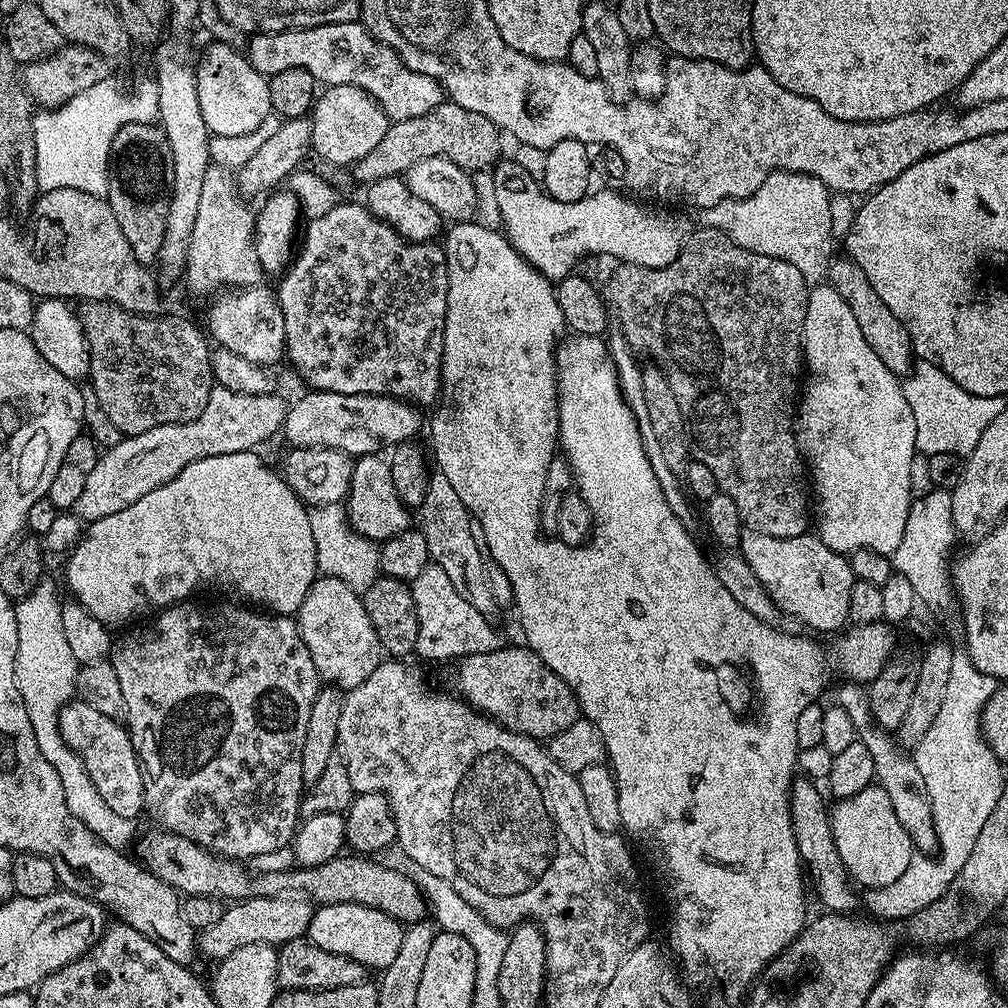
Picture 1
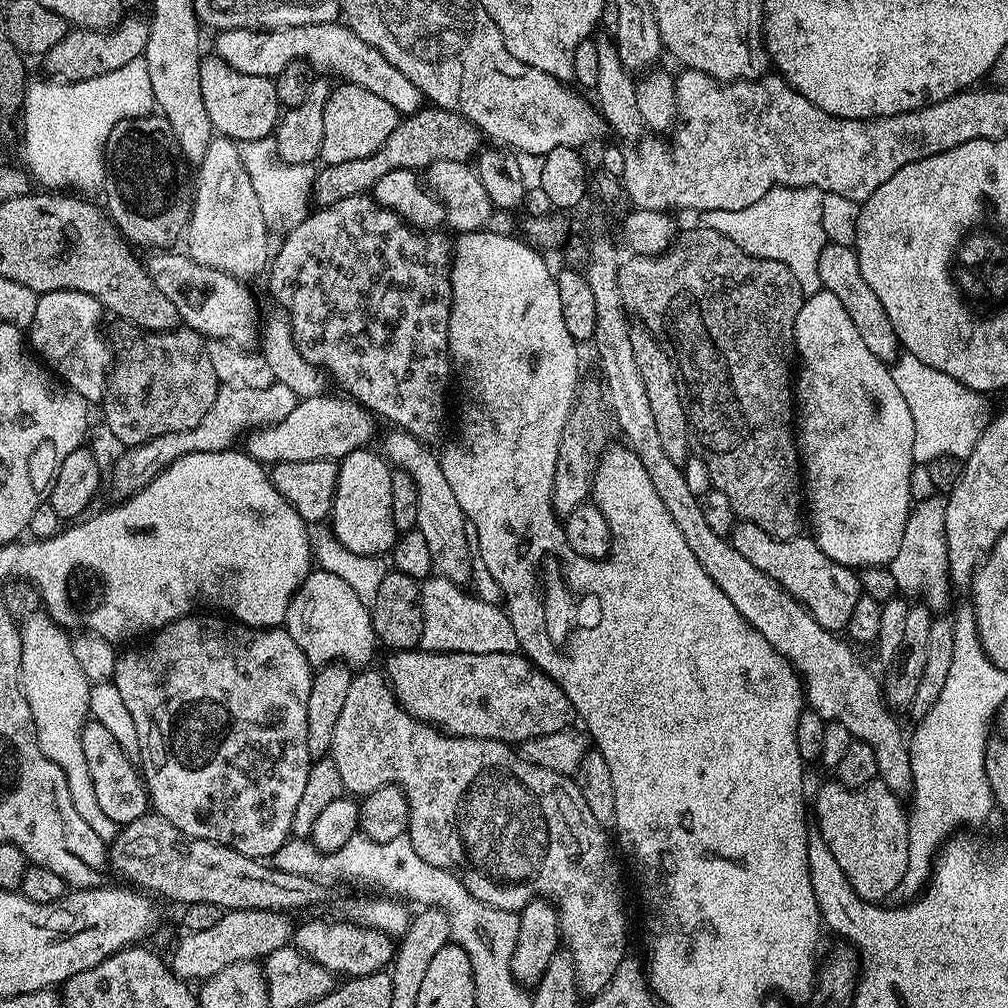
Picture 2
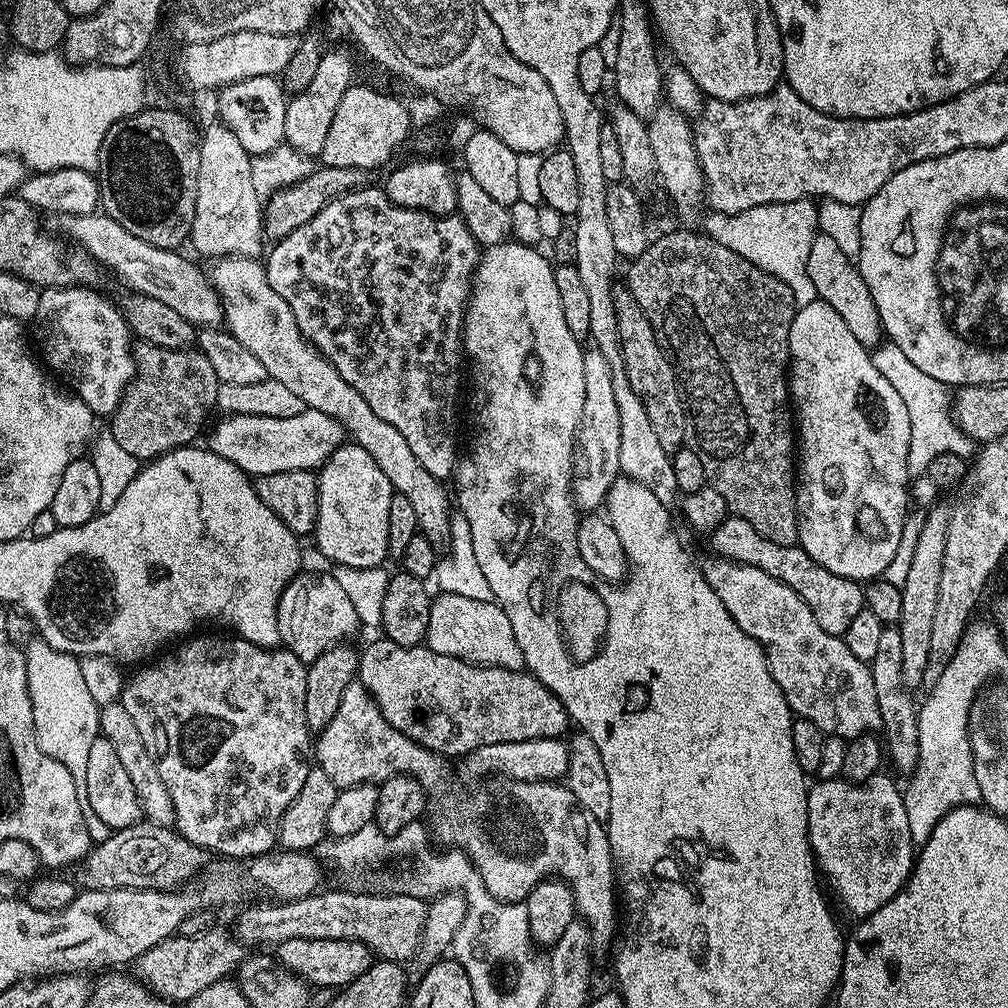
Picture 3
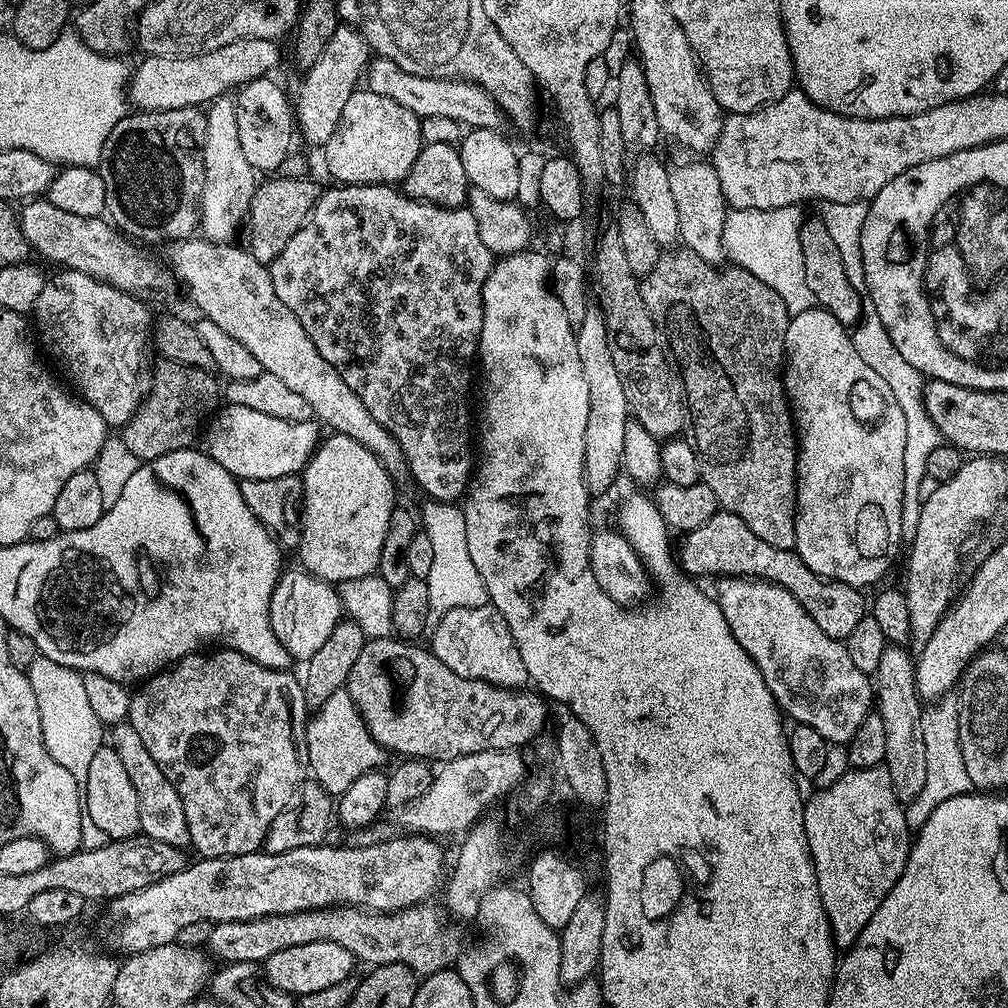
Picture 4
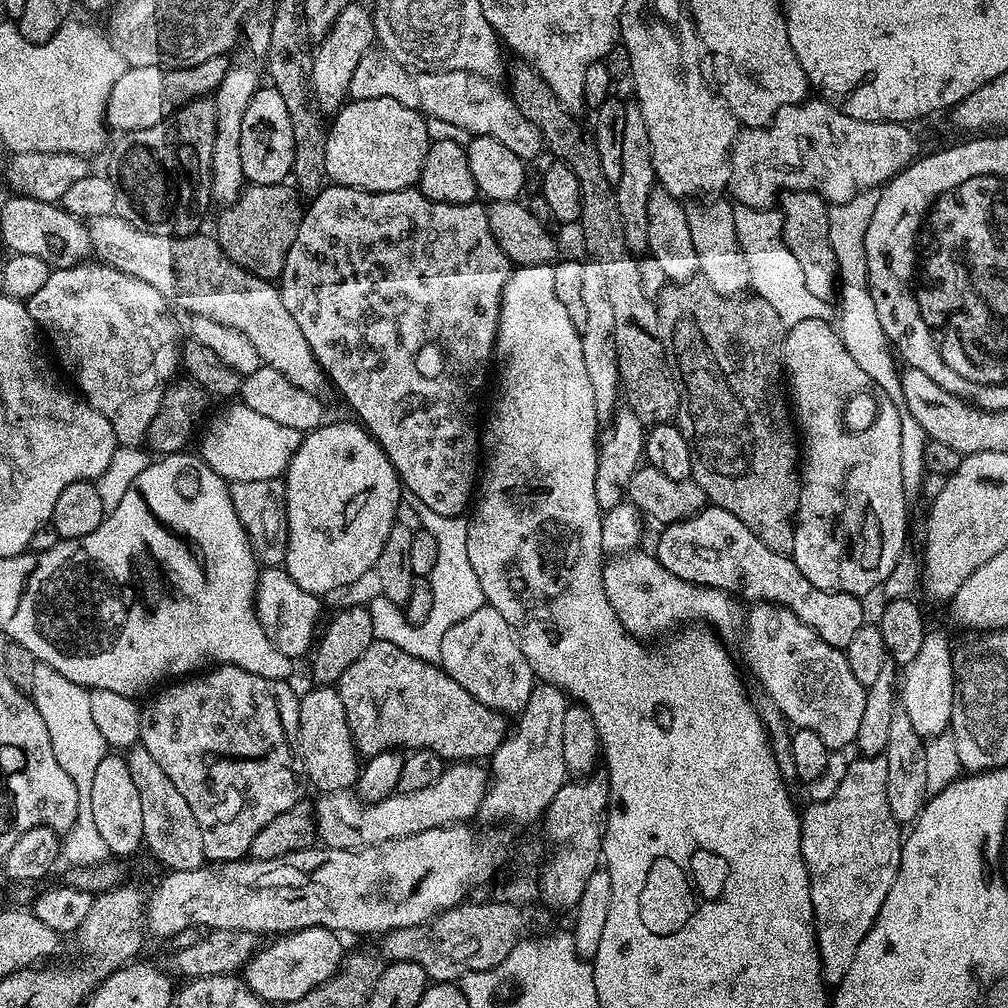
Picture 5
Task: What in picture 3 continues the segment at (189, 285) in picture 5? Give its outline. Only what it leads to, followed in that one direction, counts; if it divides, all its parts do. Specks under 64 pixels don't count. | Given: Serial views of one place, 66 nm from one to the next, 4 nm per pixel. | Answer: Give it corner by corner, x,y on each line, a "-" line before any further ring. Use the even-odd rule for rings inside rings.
226,256
217,259
213,264
216,265
210,268
210,279
217,294
220,295
221,304
224,305
227,331
231,332
234,338
238,338
238,342
242,342
242,346
246,346
246,350
250,350
250,354
256,355
261,360
262,366
266,366
268,379
282,382
282,386
287,386
297,398
302,398
305,408
313,408
322,414
330,414
330,418
334,418
341,424
345,433
351,437
354,443
362,446
362,450
366,450
370,454
370,458
374,458
374,462
378,462
382,474
386,474
386,478
390,478
393,493
410,498
414,514
418,518
419,535
425,536
431,544
447,545
453,517
453,513
448,512
449,489
447,492
444,489
445,485
436,480
434,474
430,474
422,467
422,462
418,462
418,458
414,458
414,454
411,453
410,444
406,442
406,438
402,438
402,434
398,434
398,430
394,430
394,426
390,426
390,422
382,422
382,418
378,418
378,414
374,414
374,410
370,410
366,398
362,398
362,394
358,394
358,390
354,390
354,386
350,386
350,382
346,382
346,378
342,378
342,374
338,374
338,370
334,370
332,363
304,337
294,318
294,310
290,310
290,306
286,306
286,302
282,302
282,298
278,298
274,286
270,286
270,278
266,274
264,264
251,256

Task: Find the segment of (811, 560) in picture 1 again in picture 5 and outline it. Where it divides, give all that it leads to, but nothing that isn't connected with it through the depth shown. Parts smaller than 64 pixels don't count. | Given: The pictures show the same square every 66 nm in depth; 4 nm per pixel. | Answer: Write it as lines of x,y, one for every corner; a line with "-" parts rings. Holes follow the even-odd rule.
705,506
688,520
669,524
661,532
664,533
654,547
654,555
670,574
691,584
718,588
737,597
745,596
748,602
779,604
781,608
788,608
830,646
847,650
854,634
858,634
866,622
865,601
861,597
818,590
818,586
798,570
791,555
770,550
770,546
757,538
746,522
738,522
730,510

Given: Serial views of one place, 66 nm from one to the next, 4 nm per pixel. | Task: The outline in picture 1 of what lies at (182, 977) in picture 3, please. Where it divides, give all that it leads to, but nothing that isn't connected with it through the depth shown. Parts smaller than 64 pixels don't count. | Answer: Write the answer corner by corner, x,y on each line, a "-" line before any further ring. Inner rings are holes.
285,894
283,896
251,896
248,900
238,900
225,907
222,918
214,926
203,929
198,936
198,948
212,959
219,962
226,959
240,946
251,944
271,944
279,946
289,944
292,940
305,937
310,918
313,917
313,903
302,896

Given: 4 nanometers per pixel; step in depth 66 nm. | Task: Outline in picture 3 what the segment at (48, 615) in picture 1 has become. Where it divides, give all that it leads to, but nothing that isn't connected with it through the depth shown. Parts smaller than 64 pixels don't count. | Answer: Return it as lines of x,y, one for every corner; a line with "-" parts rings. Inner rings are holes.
36,638
28,644
24,661
38,746
42,746
42,750
50,754
54,762
62,762
62,766
70,770
74,790
78,790
78,806
82,806
82,818
86,818
86,830
92,841
105,840
110,830
106,822
102,822
102,818
90,810
90,802
86,798
86,762
90,758
90,746
100,736
101,705
90,698
90,690
82,679
82,666
77,657
54,650
54,646

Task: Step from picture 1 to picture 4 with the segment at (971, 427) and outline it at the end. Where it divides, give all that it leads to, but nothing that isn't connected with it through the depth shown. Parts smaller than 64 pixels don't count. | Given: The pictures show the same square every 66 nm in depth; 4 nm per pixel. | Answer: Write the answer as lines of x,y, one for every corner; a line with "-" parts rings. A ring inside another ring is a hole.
865,311
851,329
850,335
854,350
858,350
858,358
862,358
862,362
866,362
866,366
870,366
870,370
876,371
881,378
886,378
886,386
890,386
898,407
906,417
906,450
902,457
905,490
900,539
905,545
911,546
914,542
914,533
918,530
918,518
922,515
922,503
918,500
916,487
926,475
926,458
930,458
932,451
942,442
938,426
934,426
930,414
926,414
924,405
926,380
921,372
910,366
910,362
906,362
906,358
902,358
902,354
898,354
898,346
890,342
890,334
886,334
886,326
882,326
882,318
878,318
876,312

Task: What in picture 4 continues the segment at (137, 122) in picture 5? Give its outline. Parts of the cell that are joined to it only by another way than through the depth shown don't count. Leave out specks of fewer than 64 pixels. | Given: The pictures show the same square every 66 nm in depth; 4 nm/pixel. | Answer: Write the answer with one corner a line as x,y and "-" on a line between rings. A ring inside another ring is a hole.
250,38
235,40
226,46
218,46
218,50
197,56
145,55
144,61
135,65
132,79
126,88
127,99
131,103
133,100
135,107
142,112
207,106
239,86
272,74
280,64
280,46
274,40

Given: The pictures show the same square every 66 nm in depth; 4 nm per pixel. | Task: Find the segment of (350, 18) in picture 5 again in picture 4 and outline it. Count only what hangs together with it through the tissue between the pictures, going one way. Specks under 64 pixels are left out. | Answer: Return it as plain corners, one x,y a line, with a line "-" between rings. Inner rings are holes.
340,24
326,44
324,51
305,71
304,82
298,92
298,100
294,102
294,118
300,133
305,140
316,148
322,148
330,140
338,121
342,116
343,107
352,92
357,91
357,82
371,59
368,43
359,29
351,25

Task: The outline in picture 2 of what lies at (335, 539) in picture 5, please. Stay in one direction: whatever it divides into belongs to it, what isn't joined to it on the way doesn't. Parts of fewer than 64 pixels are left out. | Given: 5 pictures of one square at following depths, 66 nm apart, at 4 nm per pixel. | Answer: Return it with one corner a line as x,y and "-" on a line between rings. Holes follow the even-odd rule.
367,447
359,448
339,461
336,470
336,489
332,499
330,527
332,533
354,554
375,556
376,548
391,549
394,540
390,514
390,482
393,469
383,455
376,456

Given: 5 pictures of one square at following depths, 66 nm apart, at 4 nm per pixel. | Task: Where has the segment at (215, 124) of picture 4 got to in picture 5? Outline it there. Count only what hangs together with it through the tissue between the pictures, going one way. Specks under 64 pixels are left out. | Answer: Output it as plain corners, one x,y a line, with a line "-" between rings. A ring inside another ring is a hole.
233,63
222,82
216,87
216,133
212,147
212,198
220,206
234,203
244,191
246,181
242,170
242,114
246,114
246,106
250,106
250,98
254,98
257,88
261,87
260,72
252,64

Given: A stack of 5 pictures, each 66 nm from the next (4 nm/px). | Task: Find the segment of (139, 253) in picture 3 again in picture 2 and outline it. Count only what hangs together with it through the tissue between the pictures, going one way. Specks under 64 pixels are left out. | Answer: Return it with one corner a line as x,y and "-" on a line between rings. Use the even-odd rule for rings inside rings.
160,250
149,255
152,257
146,260
146,267
158,290
174,302
174,310
178,310
181,321
208,340
228,340
238,348
251,349
258,340
258,320
256,324
256,304
240,285
243,283
222,270
194,262
183,251
176,251

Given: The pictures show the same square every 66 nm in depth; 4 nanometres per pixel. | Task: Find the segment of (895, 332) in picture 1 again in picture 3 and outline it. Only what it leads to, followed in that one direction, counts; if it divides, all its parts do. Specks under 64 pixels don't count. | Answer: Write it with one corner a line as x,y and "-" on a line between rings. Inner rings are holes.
818,234
813,238
806,270
809,278
814,282
819,299
834,306
834,310
838,310
838,314
846,321
846,326
853,332
854,338
858,338
858,342
862,342
864,348
871,350
881,343
884,327
880,321
878,306
874,306
874,298
870,298
870,290
866,290
866,282
853,257
842,254
842,246

